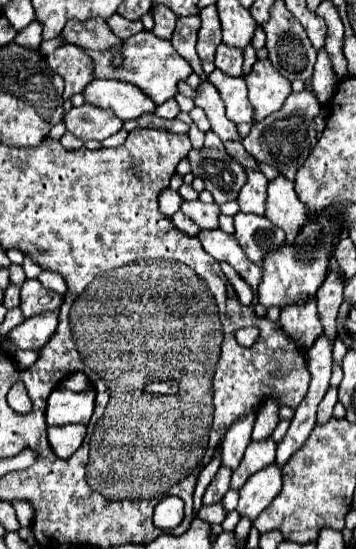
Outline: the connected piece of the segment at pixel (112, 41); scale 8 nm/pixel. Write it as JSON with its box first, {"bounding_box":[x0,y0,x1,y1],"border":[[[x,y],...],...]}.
{"bounding_box":[39,19,123,67],"border":[[[69,19],[63,33],[57,39],[51,41],[41,41],[39,51],[49,55],[53,53],[57,47],[61,47],[63,43],[73,43],[77,47],[89,49],[89,51],[111,51],[113,49],[113,65],[121,67],[123,63],[123,55],[121,55],[121,45],[123,39],[119,39],[107,25],[105,19]]]}

